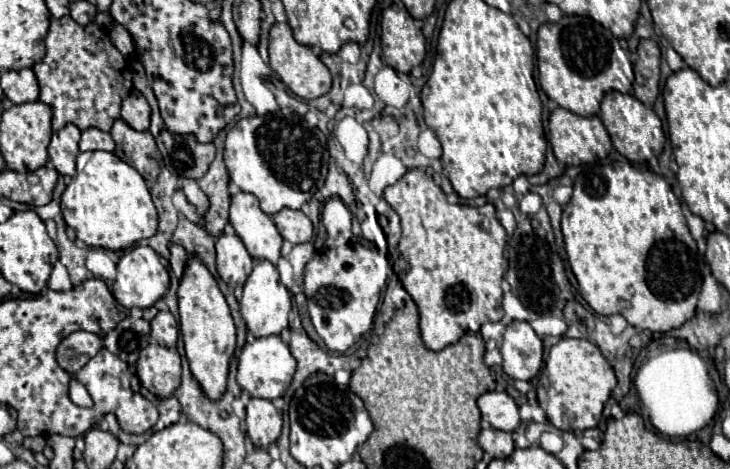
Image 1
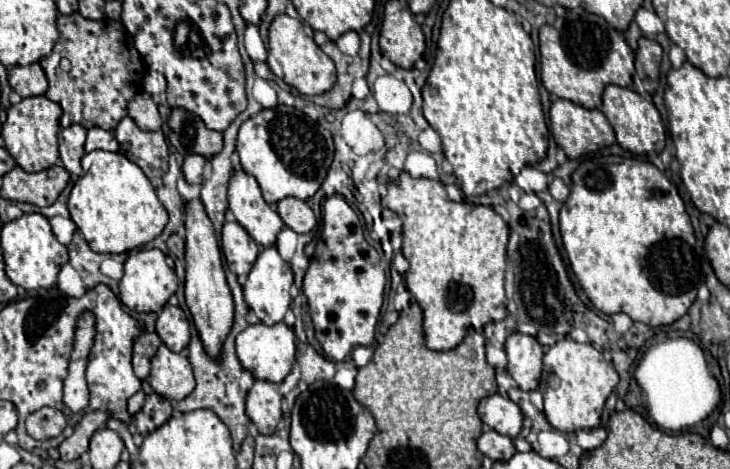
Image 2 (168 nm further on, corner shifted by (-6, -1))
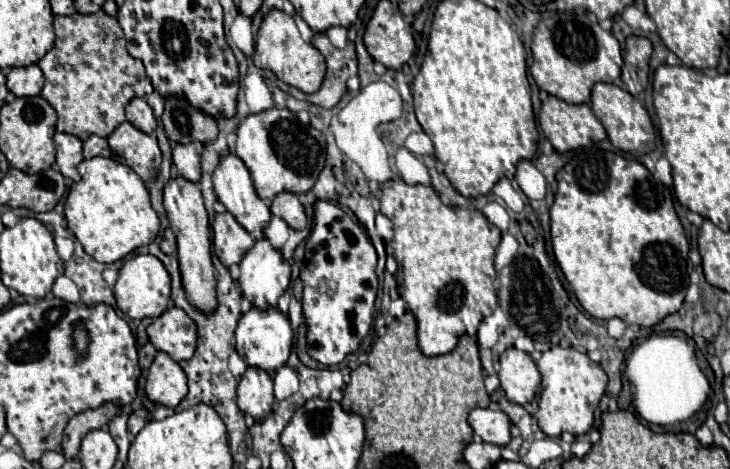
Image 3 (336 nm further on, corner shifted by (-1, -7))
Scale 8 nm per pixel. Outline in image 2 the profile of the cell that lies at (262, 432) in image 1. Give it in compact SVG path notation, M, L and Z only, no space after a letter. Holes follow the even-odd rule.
M254 380L246 396L246 414L258 426L260 434L272 434L282 418L282 396L278 386L268 380Z

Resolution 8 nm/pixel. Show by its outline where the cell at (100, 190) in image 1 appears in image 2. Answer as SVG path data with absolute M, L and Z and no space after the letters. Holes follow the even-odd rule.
M94 150L82 158L82 168L84 174L70 192L68 210L94 252L122 254L160 236L168 214L158 202L154 186L134 162L118 152Z

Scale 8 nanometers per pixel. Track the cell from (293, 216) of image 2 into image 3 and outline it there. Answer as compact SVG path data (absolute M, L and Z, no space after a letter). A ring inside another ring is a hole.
M281 192L273 198L271 214L285 220L289 224L289 228L293 228L293 230L303 230L307 226L307 216L305 216L303 204L291 192Z

